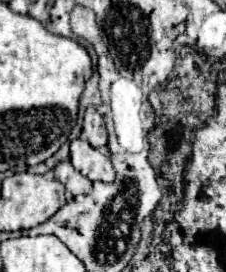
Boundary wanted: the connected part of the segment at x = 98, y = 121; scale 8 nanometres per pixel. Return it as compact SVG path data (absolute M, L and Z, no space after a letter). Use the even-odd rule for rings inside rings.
M96 107L86 109L82 137L96 149L104 147L108 143L108 131L106 131L106 125L104 125L104 117L96 111Z

